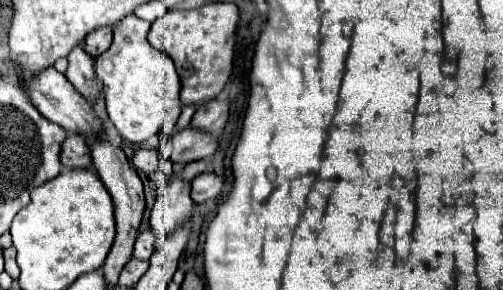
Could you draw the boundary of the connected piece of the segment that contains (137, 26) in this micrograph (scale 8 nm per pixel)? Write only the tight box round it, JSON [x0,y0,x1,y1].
[96,16,182,149]

